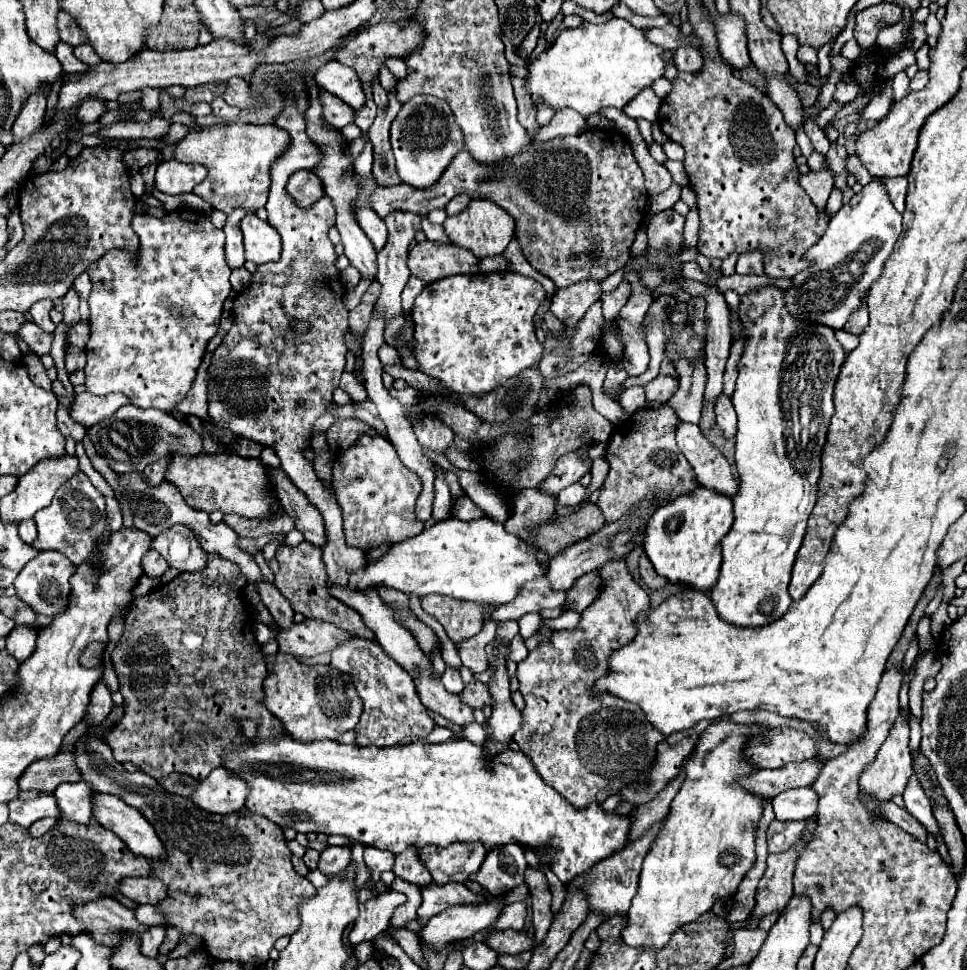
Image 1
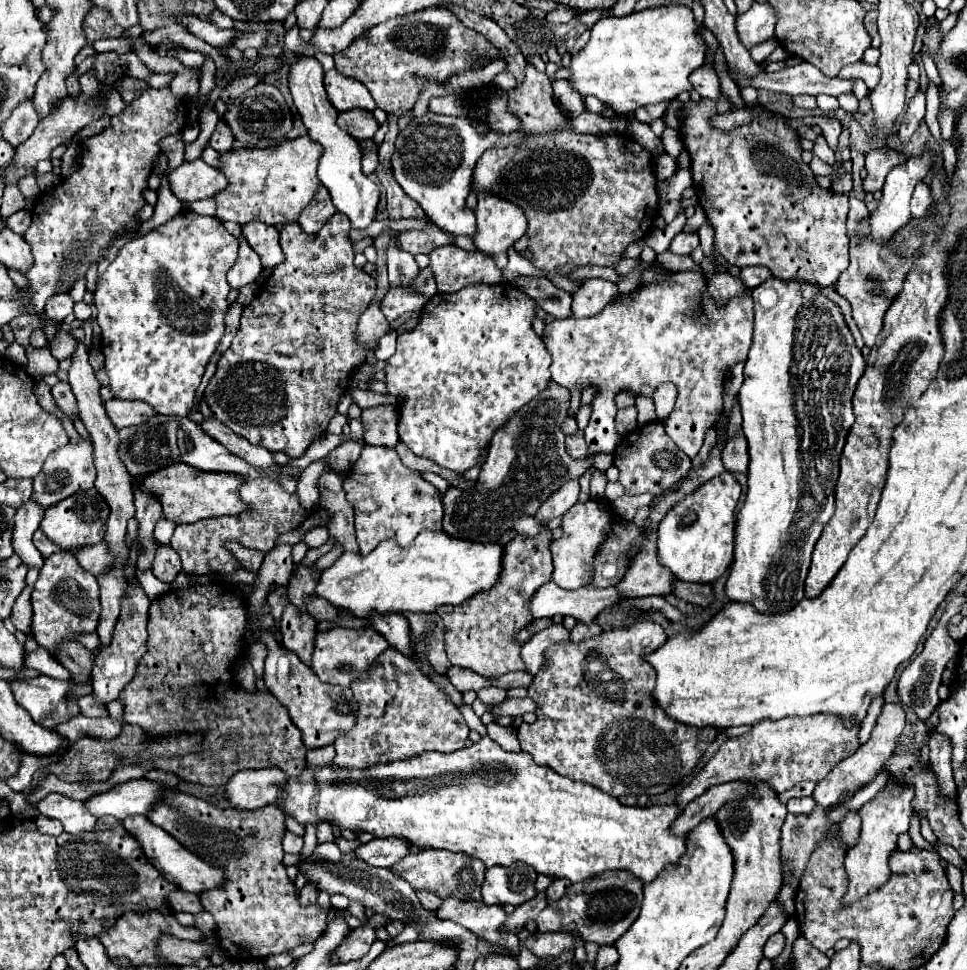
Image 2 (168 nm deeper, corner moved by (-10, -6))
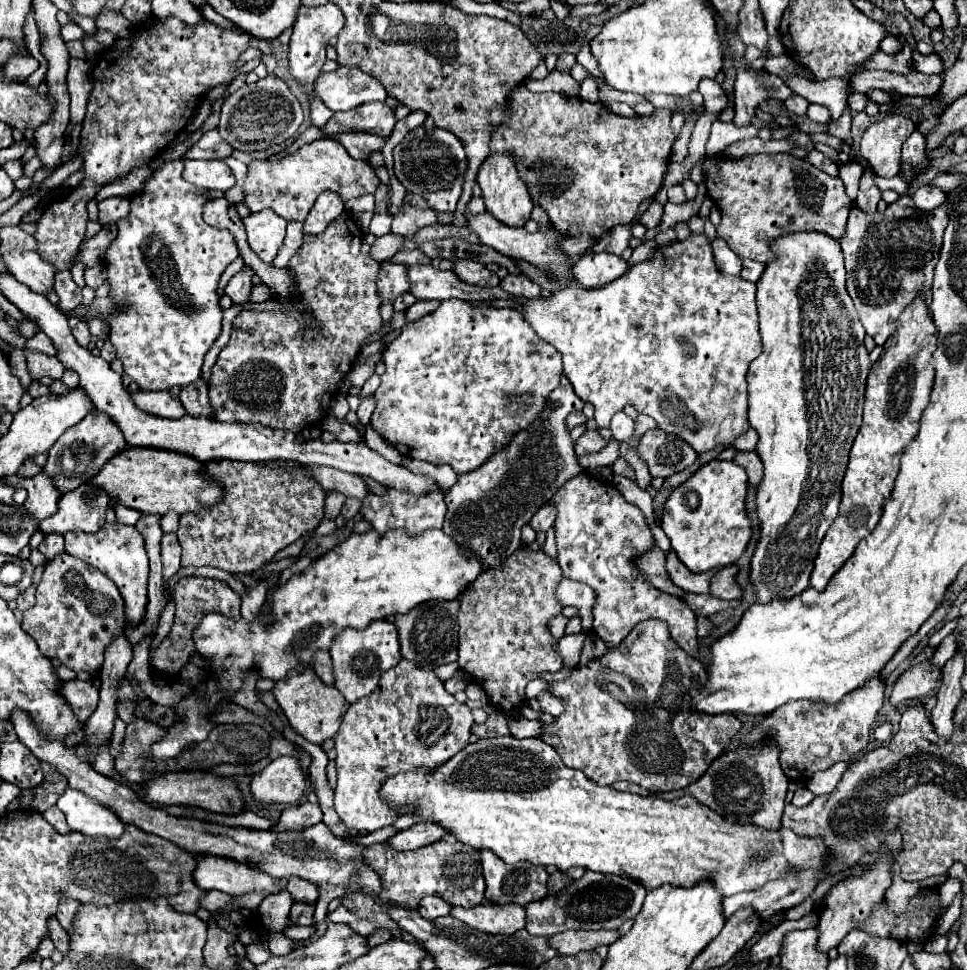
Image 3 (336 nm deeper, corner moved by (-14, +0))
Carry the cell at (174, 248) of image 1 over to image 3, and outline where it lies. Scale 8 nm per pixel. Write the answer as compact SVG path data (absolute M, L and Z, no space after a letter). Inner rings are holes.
M172 160L152 172L142 192L132 196L132 210L128 218L118 220L118 234L104 254L104 266L112 288L110 296L118 304L126 304L122 316L112 316L108 320L108 338L124 364L124 374L128 374L140 390L184 388L200 378L204 354L218 338L222 326L216 286L226 266L238 256L232 234L212 228L202 220L202 210L208 202L206 188L186 184L182 170L184 160Z

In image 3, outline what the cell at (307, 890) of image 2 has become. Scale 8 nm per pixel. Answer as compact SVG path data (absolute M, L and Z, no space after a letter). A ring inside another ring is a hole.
M292 904L290 922L296 924L296 926L312 926L312 922L314 922L314 906Z

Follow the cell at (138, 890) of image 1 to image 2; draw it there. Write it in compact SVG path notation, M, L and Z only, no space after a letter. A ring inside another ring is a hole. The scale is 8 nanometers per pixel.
M182 888L174 890L168 894L168 906L172 908L172 912L190 912L190 914L196 914L202 910L200 906L200 898L196 894L190 894Z

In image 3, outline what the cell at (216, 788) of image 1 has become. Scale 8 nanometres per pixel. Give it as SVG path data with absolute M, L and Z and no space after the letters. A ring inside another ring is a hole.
M282 756L254 774L250 790L264 804L294 804L306 790L306 772L302 772L300 760Z

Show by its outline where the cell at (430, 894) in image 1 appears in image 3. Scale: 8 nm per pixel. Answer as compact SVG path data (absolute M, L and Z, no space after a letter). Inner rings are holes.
M478 904L474 908L452 908L450 916L462 920L466 926L486 934L514 934L526 926L526 910L524 906L494 906L494 904Z

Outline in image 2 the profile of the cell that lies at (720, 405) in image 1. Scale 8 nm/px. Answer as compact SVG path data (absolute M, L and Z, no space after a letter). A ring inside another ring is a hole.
M738 430L736 436L726 440L722 462L726 470L730 472L746 472L748 470L748 442L744 438L744 432Z

